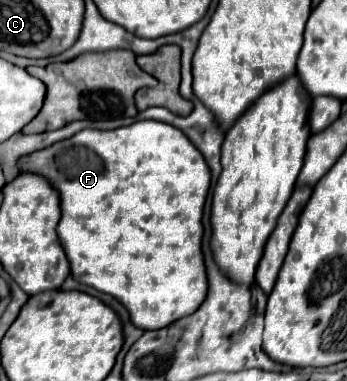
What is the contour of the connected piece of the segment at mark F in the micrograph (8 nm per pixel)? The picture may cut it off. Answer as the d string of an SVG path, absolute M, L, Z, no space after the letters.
M142 120L142 122L134 122L130 126L106 130L106 132L102 132L102 130L82 130L68 140L56 142L54 146L48 146L44 150L38 150L38 152L22 158L20 168L24 172L42 174L60 192L62 220L58 224L58 236L60 236L60 242L64 246L64 252L70 260L70 268L72 268L74 278L92 286L92 288L96 288L96 290L100 290L100 292L106 292L106 294L118 298L128 308L134 326L138 326L142 330L158 330L158 328L172 324L174 320L180 320L188 314L194 314L200 308L200 304L204 302L204 298L208 294L208 278L206 278L206 266L204 266L204 254L202 254L202 236L204 236L202 212L204 212L204 202L206 202L208 188L210 188L210 168L208 168L202 152L178 128L174 128L166 122Z

